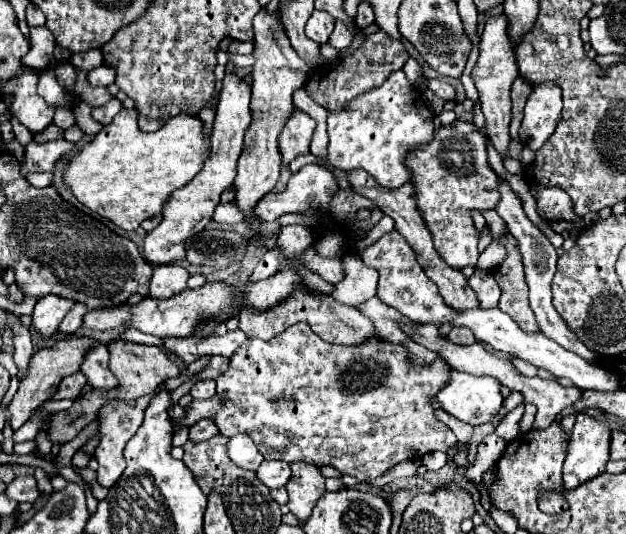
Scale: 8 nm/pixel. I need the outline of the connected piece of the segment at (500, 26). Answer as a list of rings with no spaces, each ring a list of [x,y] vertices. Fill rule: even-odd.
[[[495,16],[495,18],[487,18],[485,22],[485,30],[481,36],[481,54],[479,60],[471,72],[475,88],[479,92],[479,100],[481,100],[481,110],[485,114],[485,130],[487,136],[493,144],[493,148],[497,150],[497,154],[501,158],[509,156],[509,144],[511,144],[511,136],[509,136],[509,122],[511,122],[511,84],[513,80],[519,76],[517,74],[517,62],[515,62],[515,54],[509,42],[509,34],[507,34],[507,18],[505,16]]]

